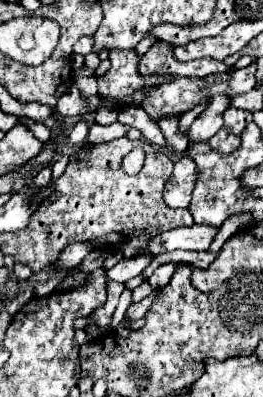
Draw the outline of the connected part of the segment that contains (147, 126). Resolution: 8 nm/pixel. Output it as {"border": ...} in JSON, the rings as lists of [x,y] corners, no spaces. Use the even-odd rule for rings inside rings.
{"border":[[[127,107],[119,113],[119,121],[125,123],[125,125],[131,125],[133,129],[139,129],[143,133],[145,139],[149,139],[151,143],[157,143],[161,147],[167,147],[165,145],[165,139],[163,139],[163,133],[159,131],[159,127],[149,119],[149,115],[141,109],[141,107]]]}

